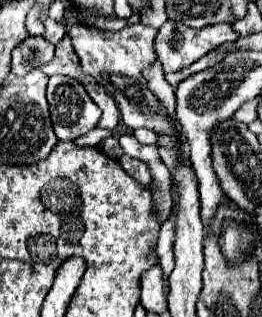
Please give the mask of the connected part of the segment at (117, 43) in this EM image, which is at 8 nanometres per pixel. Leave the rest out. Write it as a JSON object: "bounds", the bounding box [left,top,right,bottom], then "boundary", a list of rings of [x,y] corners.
{"bounds":[67,23,173,133],"boundary":[[[79,23],[79,25],[71,25],[67,29],[67,35],[71,37],[73,49],[79,55],[83,73],[91,75],[103,89],[107,89],[105,93],[115,99],[121,111],[121,119],[129,129],[147,127],[155,133],[173,131],[171,123],[165,119],[165,115],[161,115],[161,105],[155,103],[153,95],[149,95],[147,83],[141,75],[141,71],[155,61],[153,39],[157,35],[157,29],[143,23],[133,23],[123,27],[121,31],[103,31],[103,29]]]}

